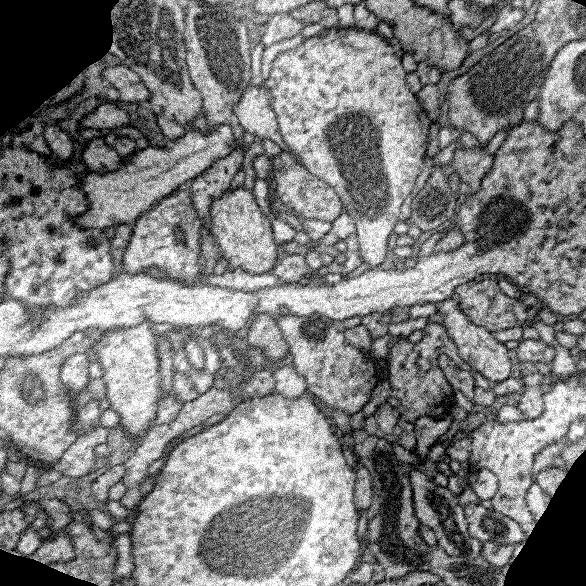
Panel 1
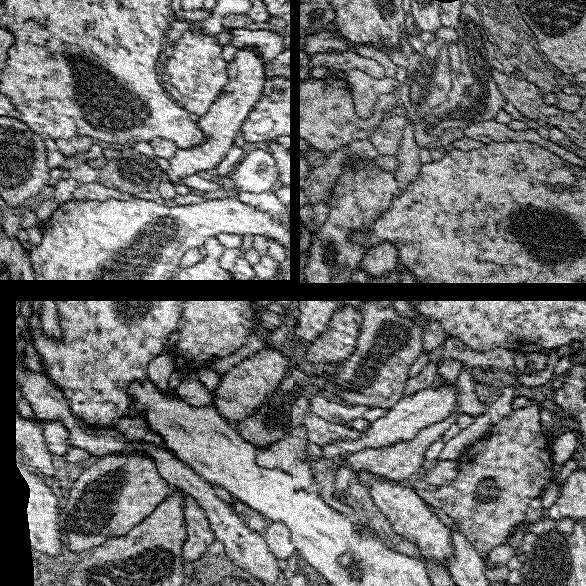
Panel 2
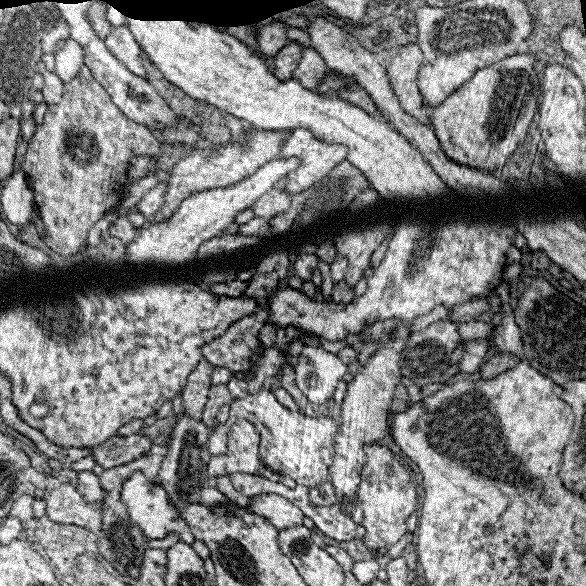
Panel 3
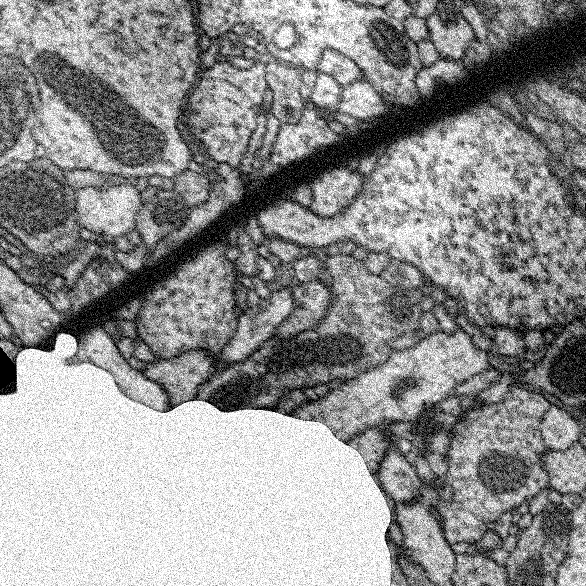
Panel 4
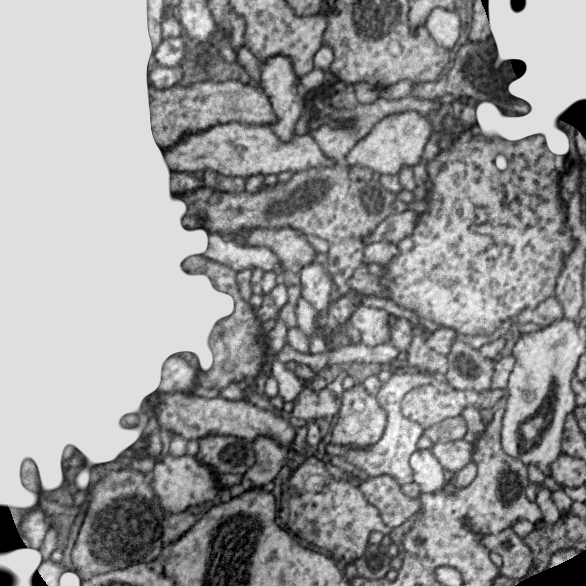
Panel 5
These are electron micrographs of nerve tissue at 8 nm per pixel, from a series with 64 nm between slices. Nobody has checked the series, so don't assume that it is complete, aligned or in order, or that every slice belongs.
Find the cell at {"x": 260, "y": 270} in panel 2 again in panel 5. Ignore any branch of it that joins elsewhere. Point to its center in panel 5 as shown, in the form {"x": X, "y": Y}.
{"x": 280, "y": 296}

